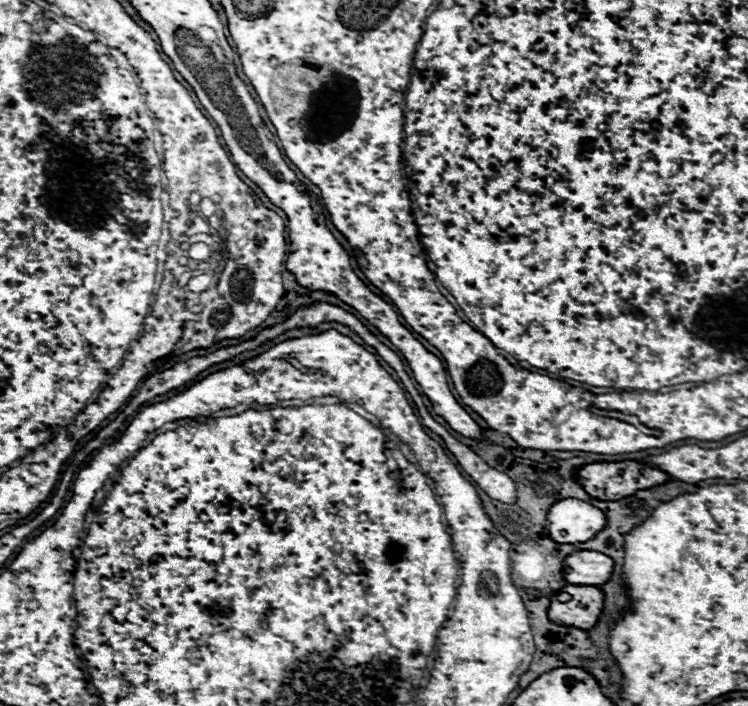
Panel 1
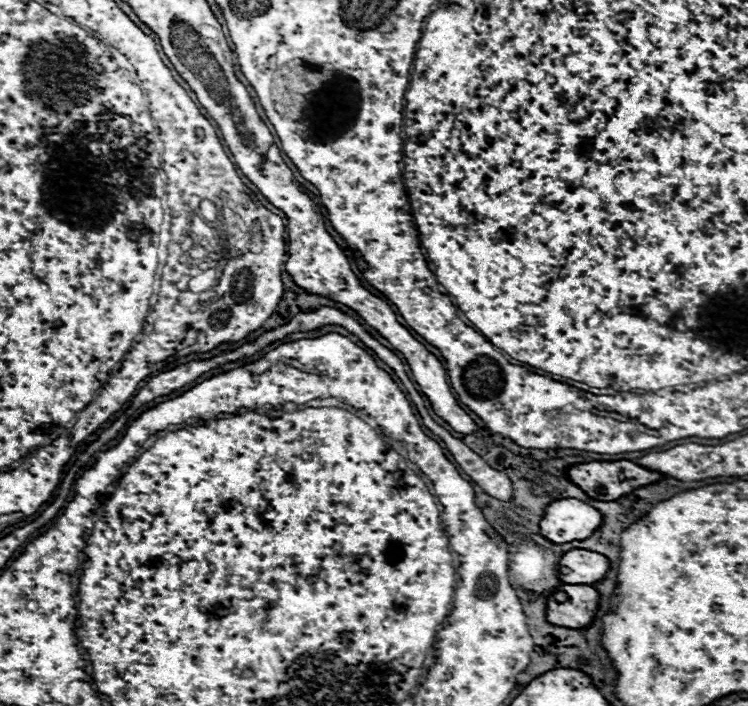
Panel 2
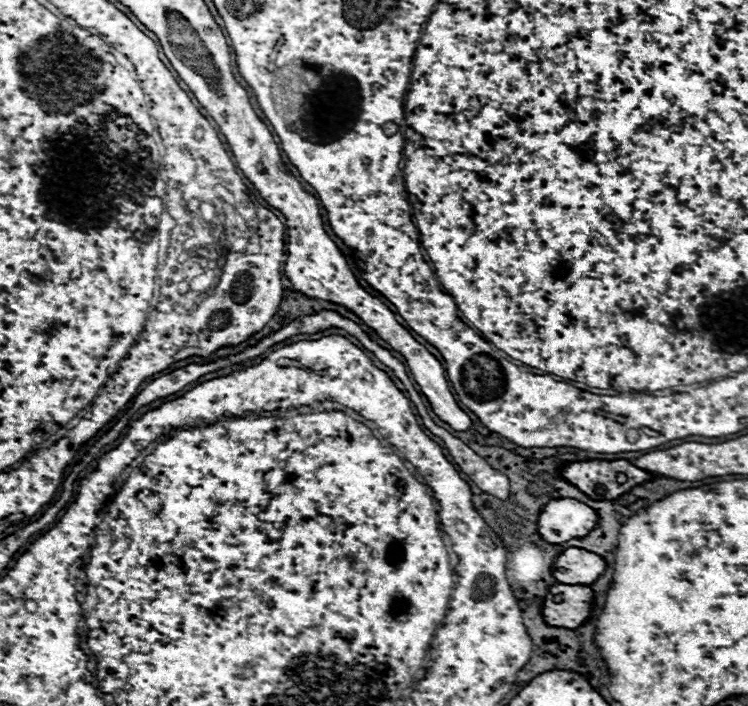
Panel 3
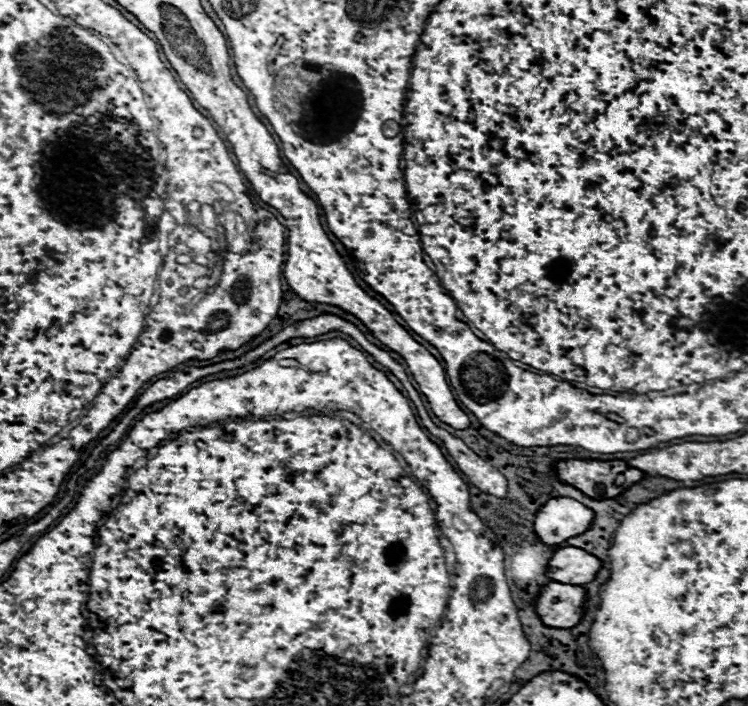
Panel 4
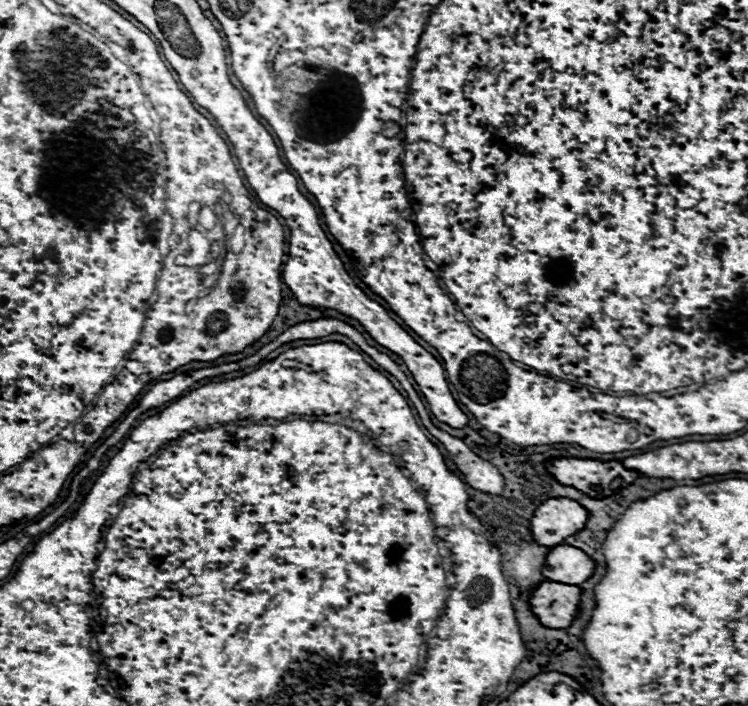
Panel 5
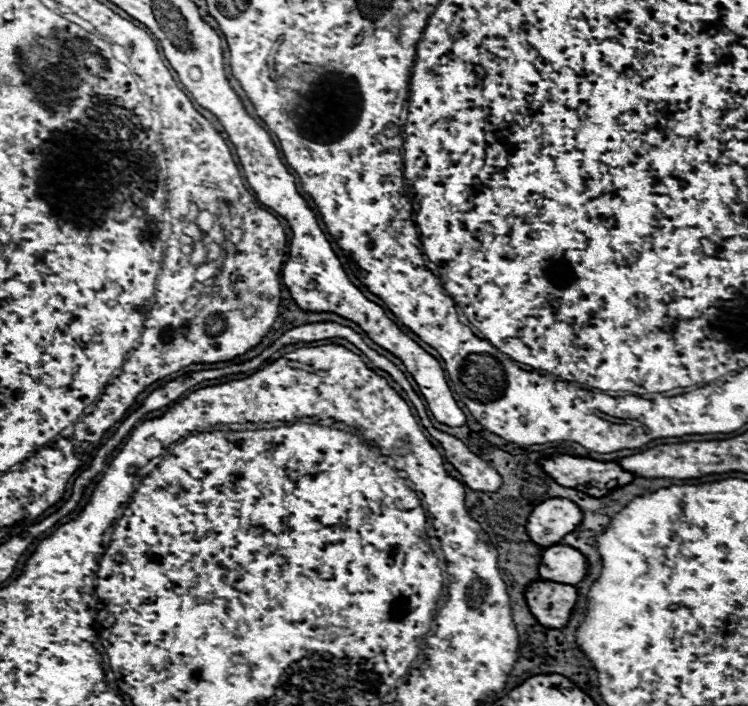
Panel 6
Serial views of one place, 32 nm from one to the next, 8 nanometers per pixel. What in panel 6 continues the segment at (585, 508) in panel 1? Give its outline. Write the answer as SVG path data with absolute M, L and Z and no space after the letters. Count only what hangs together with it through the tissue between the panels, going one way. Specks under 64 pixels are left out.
M550 498L536 506L528 518L526 532L540 546L554 546L582 522L582 510L566 498Z

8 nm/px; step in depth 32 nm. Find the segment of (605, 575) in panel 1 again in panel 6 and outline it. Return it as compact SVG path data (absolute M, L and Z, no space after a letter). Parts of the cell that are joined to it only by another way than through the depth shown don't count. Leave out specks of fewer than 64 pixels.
M556 544L544 550L542 564L538 568L540 578L562 582L562 584L578 584L584 580L588 572L588 560L576 548Z

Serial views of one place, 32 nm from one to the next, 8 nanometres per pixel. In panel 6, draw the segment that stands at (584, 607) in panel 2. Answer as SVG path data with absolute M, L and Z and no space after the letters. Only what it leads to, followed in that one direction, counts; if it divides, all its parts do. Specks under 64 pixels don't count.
M534 582L526 590L526 604L534 618L548 628L564 628L570 620L578 590L570 584L558 582Z

